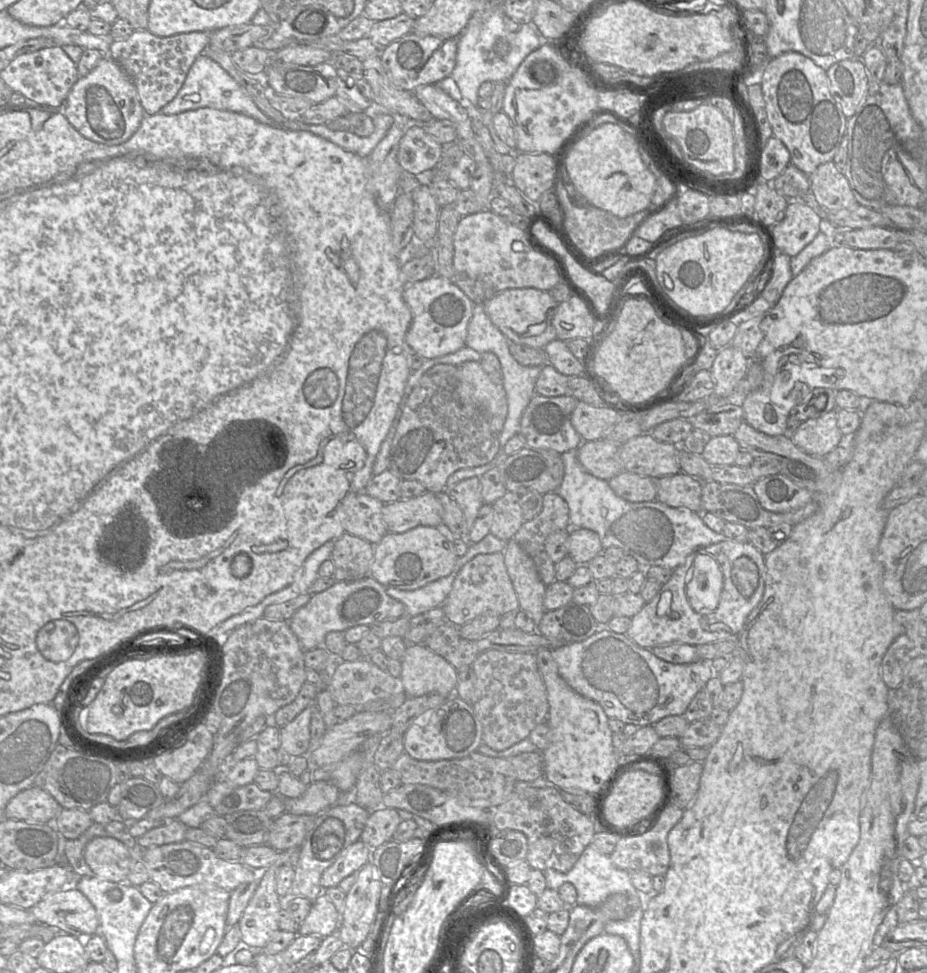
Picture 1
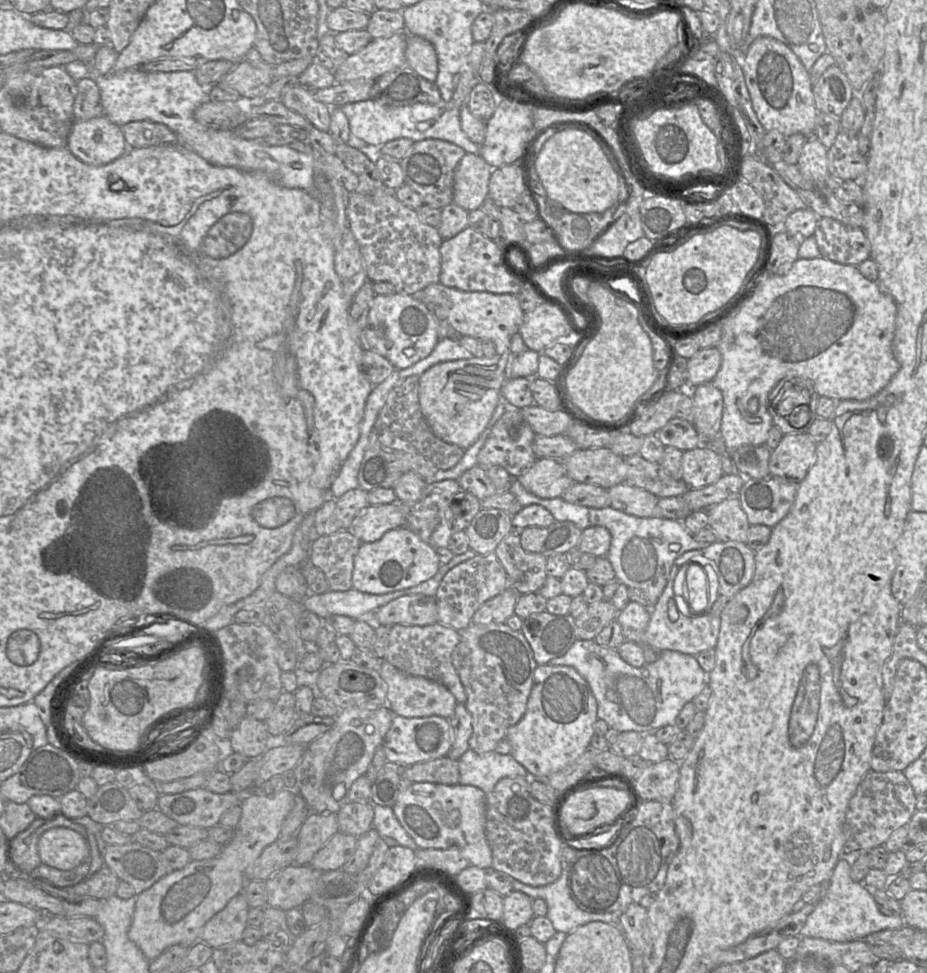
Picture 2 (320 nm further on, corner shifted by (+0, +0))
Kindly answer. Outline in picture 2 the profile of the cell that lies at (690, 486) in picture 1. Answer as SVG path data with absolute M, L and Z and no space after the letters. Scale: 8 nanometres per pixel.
M628 483L617 484L608 490L610 507L625 514L642 518L653 517L659 498Z

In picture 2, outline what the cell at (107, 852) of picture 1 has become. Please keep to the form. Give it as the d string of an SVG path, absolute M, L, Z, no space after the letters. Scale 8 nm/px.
M66 827L46 830L39 838L38 853L41 863L69 871L90 855L87 840L78 832Z

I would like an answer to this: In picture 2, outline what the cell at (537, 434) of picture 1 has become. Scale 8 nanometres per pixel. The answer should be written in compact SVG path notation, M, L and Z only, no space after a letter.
M509 408L494 424L489 437L478 453L478 465L484 468L499 465L504 467L512 478L518 478L534 464L534 462L537 460L533 451L533 440L536 434L529 426L529 424L525 421L520 410L521 409L518 408Z

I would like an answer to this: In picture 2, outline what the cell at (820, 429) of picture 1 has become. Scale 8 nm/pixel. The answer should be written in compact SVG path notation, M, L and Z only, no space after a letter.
M808 433L783 435L778 446L771 451L769 460L770 476L776 476L800 483L815 461L817 444Z

